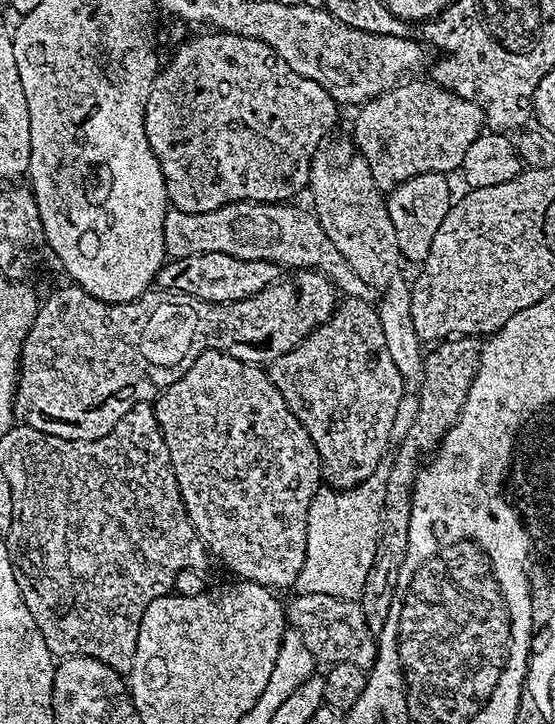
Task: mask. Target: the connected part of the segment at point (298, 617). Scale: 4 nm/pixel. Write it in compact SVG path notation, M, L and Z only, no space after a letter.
M298 594L289 604L287 610L284 610L287 623L300 632L306 648L310 650L313 659L317 662L324 662L326 666L338 663L349 663L359 660L359 663L366 668L370 668L376 661L378 648L373 635L366 628L365 620L359 601L340 600L336 596Z

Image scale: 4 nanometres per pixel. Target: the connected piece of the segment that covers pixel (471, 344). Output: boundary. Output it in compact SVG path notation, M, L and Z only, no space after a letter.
M453 337L444 341L441 341L438 345L435 345L433 348L435 348L430 354L426 354L425 358L423 359L423 371L422 371L422 381L420 382L418 386L418 400L416 403L416 409L418 409L418 412L415 414L412 424L408 428L408 432L406 434L406 437L403 438L402 444L394 450L392 458L395 460L404 460L404 462L408 462L409 465L412 465L412 468L420 468L419 462L422 460L420 459L426 452L431 453L440 442L440 439L442 436L445 435L445 433L450 429L453 424L455 424L457 418L460 416L460 410L461 406L464 405L466 394L468 393L469 386L471 384L473 374L476 372L476 367L472 364L472 358L479 358L479 343L473 338L473 337Z

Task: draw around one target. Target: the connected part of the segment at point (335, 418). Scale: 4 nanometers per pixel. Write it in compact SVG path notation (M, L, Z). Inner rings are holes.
M349 296L341 300L341 304L339 301L333 307L332 315L329 319L325 320L323 324L318 325L298 346L294 346L294 350L290 350L278 357L277 360L271 361L266 368L268 380L278 390L278 394L282 394L282 398L286 402L286 406L294 414L294 418L298 421L304 420L304 424L308 425L310 438L314 442L316 452L320 455L320 474L323 475L325 472L328 472L328 476L323 479L323 483L332 490L356 488L366 478L370 478L376 472L381 471L382 465L386 460L386 457L384 458L384 451L387 450L388 443L392 440L392 427L396 424L396 415L400 412L400 406L402 407L405 403L404 393L406 391L405 380L399 372L398 367L395 366L394 360L390 358L390 352L386 348L386 339L383 334L382 324L379 322L377 309L372 304L371 306L368 305L369 301L364 298L360 299Z

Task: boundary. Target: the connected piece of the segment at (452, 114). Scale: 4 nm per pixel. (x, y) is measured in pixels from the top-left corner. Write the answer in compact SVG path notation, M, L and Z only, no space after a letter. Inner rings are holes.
M414 79L397 83L392 86L397 88L392 88L389 92L381 91L371 100L359 105L357 112L360 113L357 114L356 125L352 128L352 136L356 139L355 151L359 159L368 163L374 182L384 194L390 194L396 185L404 184L410 178L427 172L455 173L461 167L466 150L470 149L470 144L482 132L480 107L458 98L444 88L437 88L431 82L423 84L422 81Z

